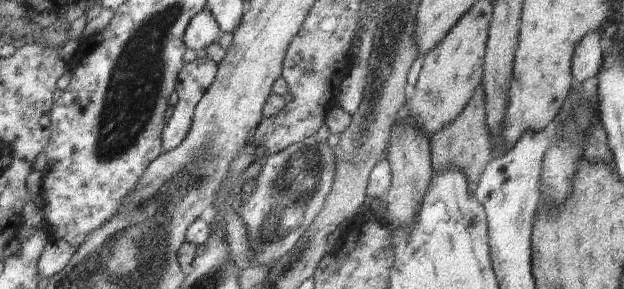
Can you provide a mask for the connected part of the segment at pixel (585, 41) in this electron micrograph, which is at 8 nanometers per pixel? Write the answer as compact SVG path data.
M597 31L588 32L576 42L570 61L570 72L573 82L581 83L596 76L601 68L604 43Z

